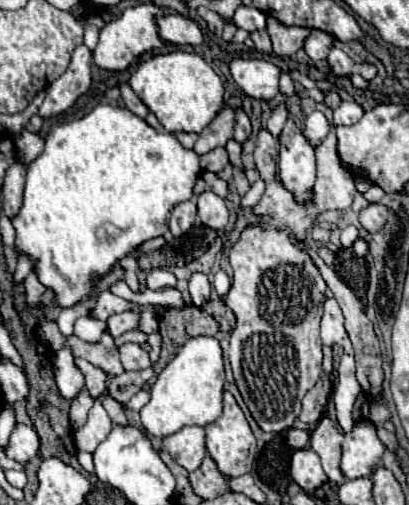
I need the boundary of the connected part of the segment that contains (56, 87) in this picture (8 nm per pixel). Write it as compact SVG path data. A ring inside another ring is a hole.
M81 44L75 48L71 56L69 68L47 86L47 96L39 108L39 116L55 116L65 112L75 104L79 96L83 96L91 86L91 50Z

